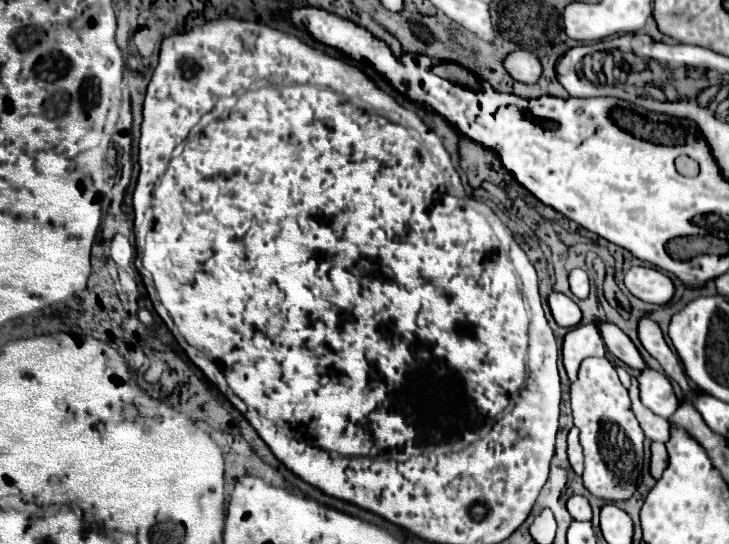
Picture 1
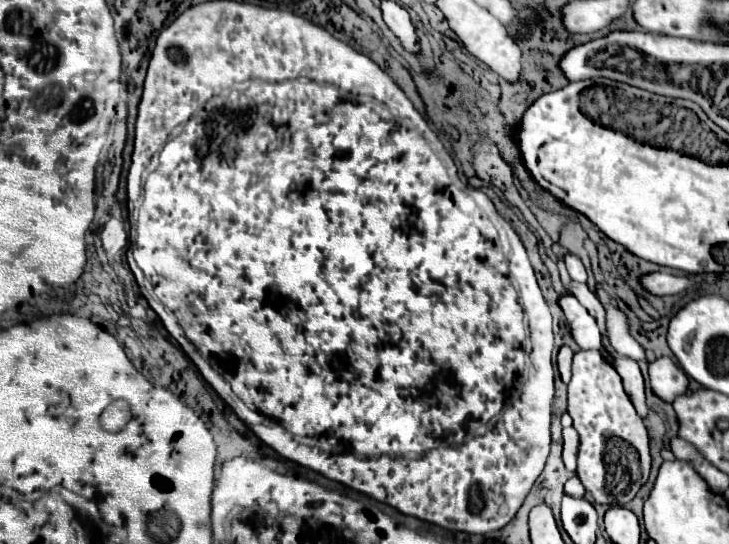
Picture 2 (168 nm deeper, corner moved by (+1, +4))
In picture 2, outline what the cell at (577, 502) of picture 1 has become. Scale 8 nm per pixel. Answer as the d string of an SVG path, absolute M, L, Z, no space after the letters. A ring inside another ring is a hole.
M573 475L571 479L567 479L565 491L567 491L567 495L571 495L571 497L583 497L583 495L585 495L585 489L583 489L583 485L581 485L581 481L579 481L577 475Z

